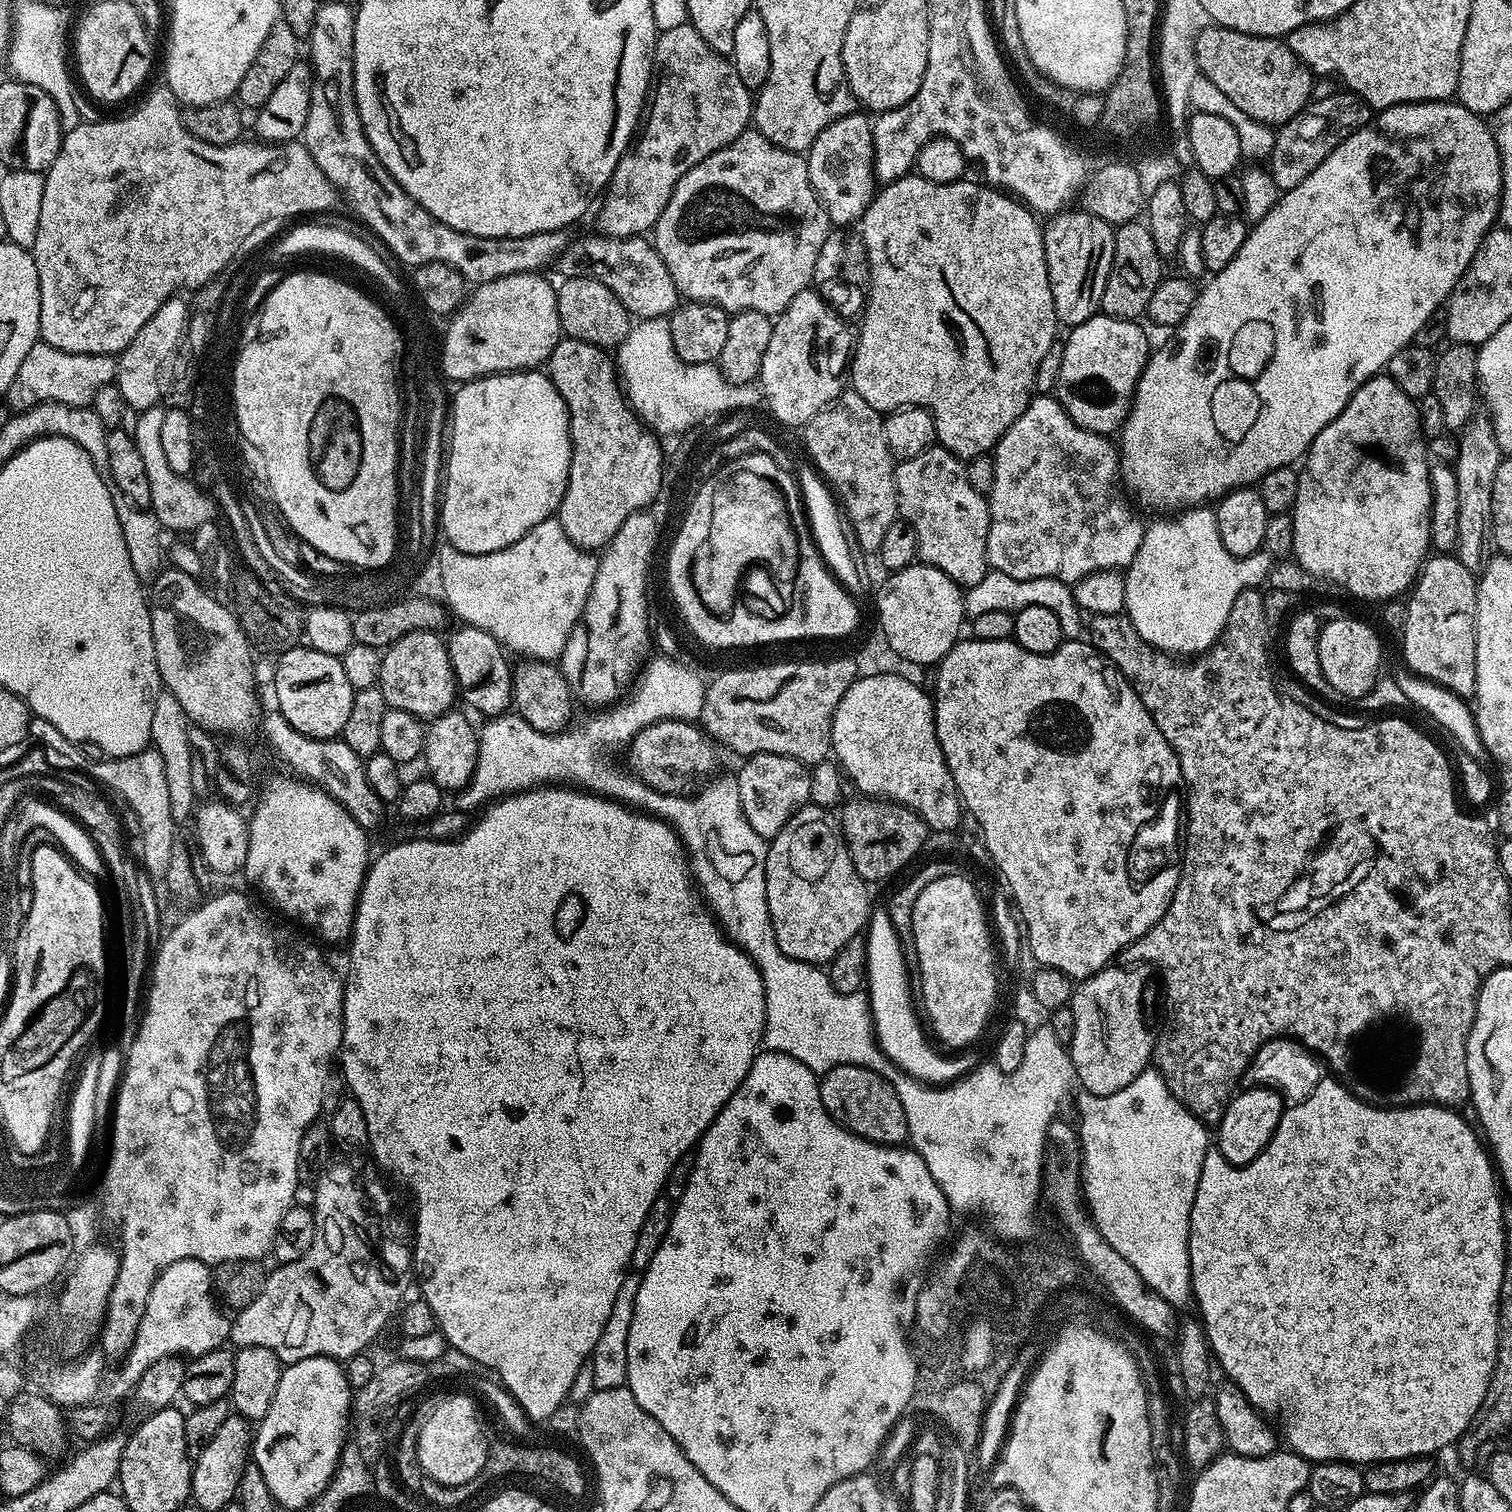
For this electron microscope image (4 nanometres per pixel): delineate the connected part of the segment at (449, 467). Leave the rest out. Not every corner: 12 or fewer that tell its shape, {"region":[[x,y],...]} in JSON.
{"region":[[543,371],[450,407],[438,517],[490,554],[559,509],[568,407]]}

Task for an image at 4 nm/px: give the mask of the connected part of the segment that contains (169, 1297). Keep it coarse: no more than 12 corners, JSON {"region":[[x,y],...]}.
{"region":[[201,1260],[163,1268],[136,1341],[112,1376],[131,1393],[162,1358],[225,1347],[214,1272]]}

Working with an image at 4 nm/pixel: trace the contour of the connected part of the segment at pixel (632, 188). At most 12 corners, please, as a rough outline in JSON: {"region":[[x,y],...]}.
{"region":[[691,23],[659,33],[634,143],[596,216],[651,233],[753,93]]}

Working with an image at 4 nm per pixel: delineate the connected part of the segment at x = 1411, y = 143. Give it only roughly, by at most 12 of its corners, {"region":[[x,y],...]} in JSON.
{"region":[[1377,111],[1149,355],[1148,508],[1295,465],[1500,209],[1491,127]]}

